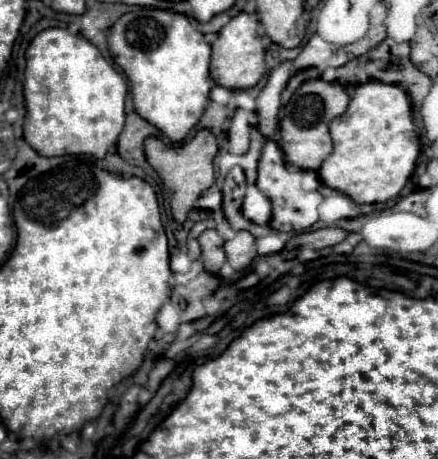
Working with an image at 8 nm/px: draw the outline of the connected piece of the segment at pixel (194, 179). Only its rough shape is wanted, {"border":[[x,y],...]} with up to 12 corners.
{"border":[[214,134],[176,148],[150,136],[148,164],[170,190],[182,224],[214,184]]}

